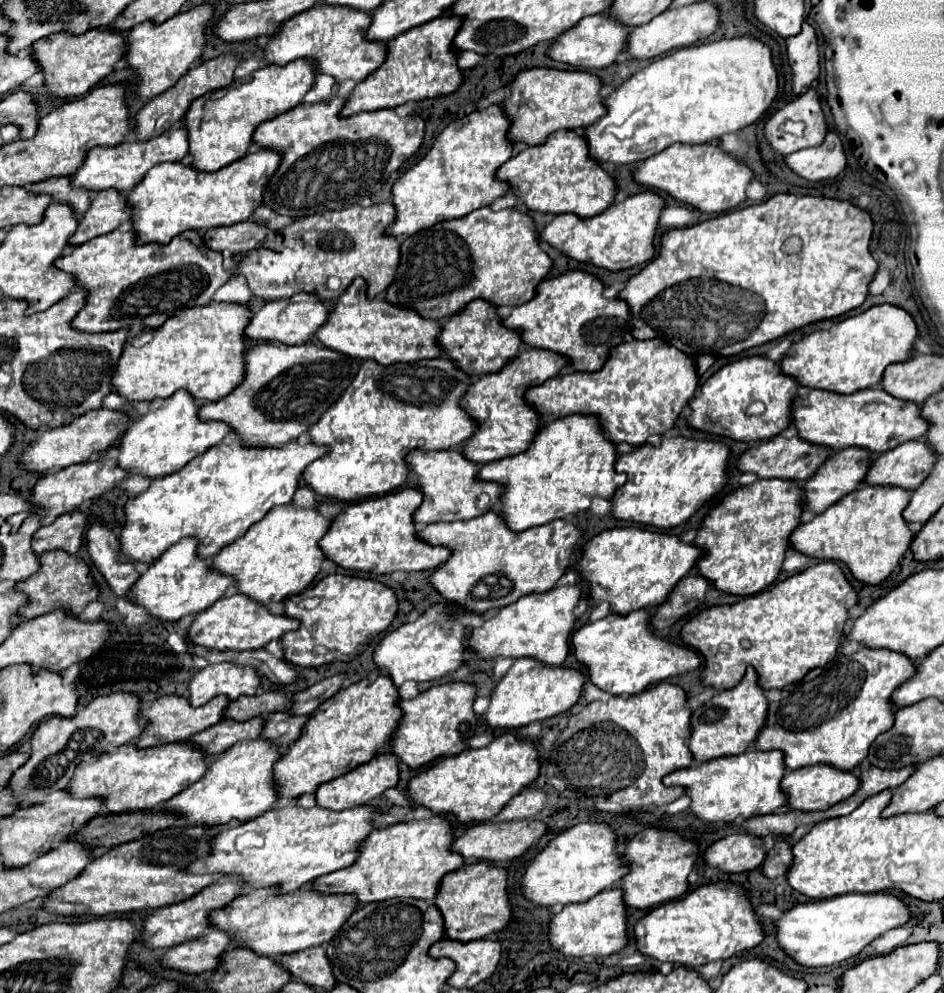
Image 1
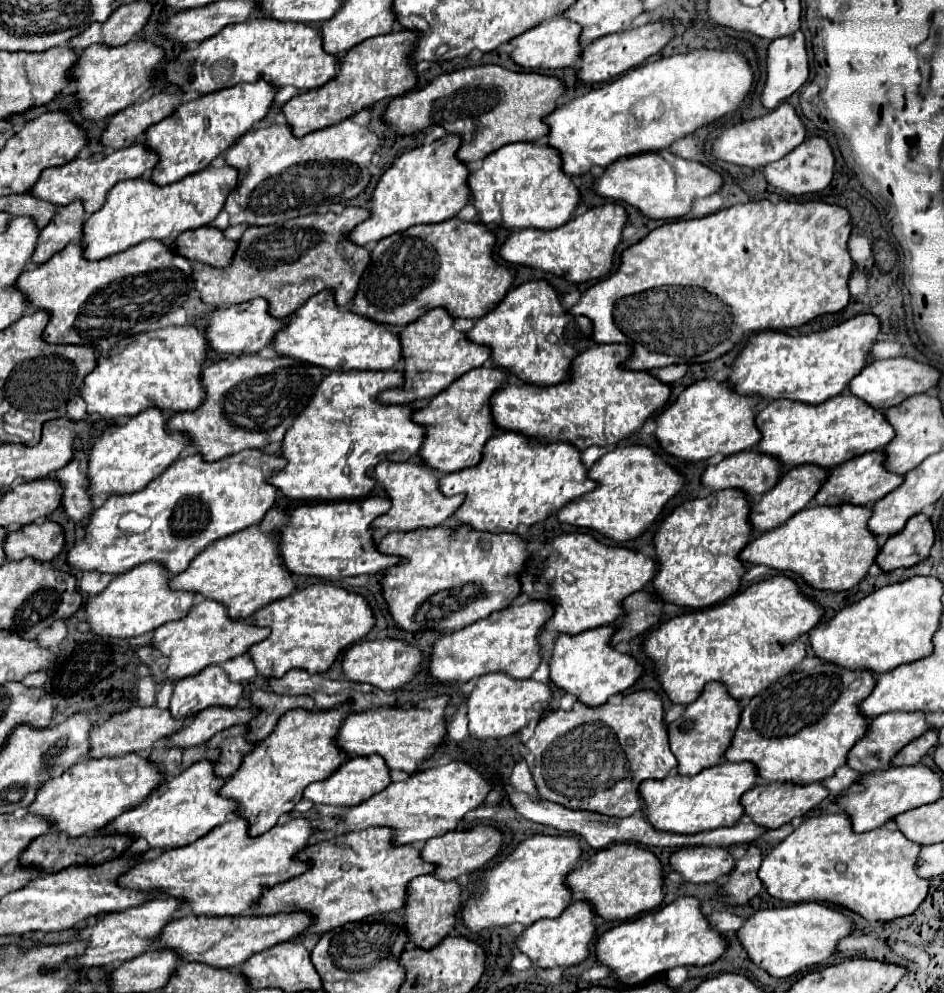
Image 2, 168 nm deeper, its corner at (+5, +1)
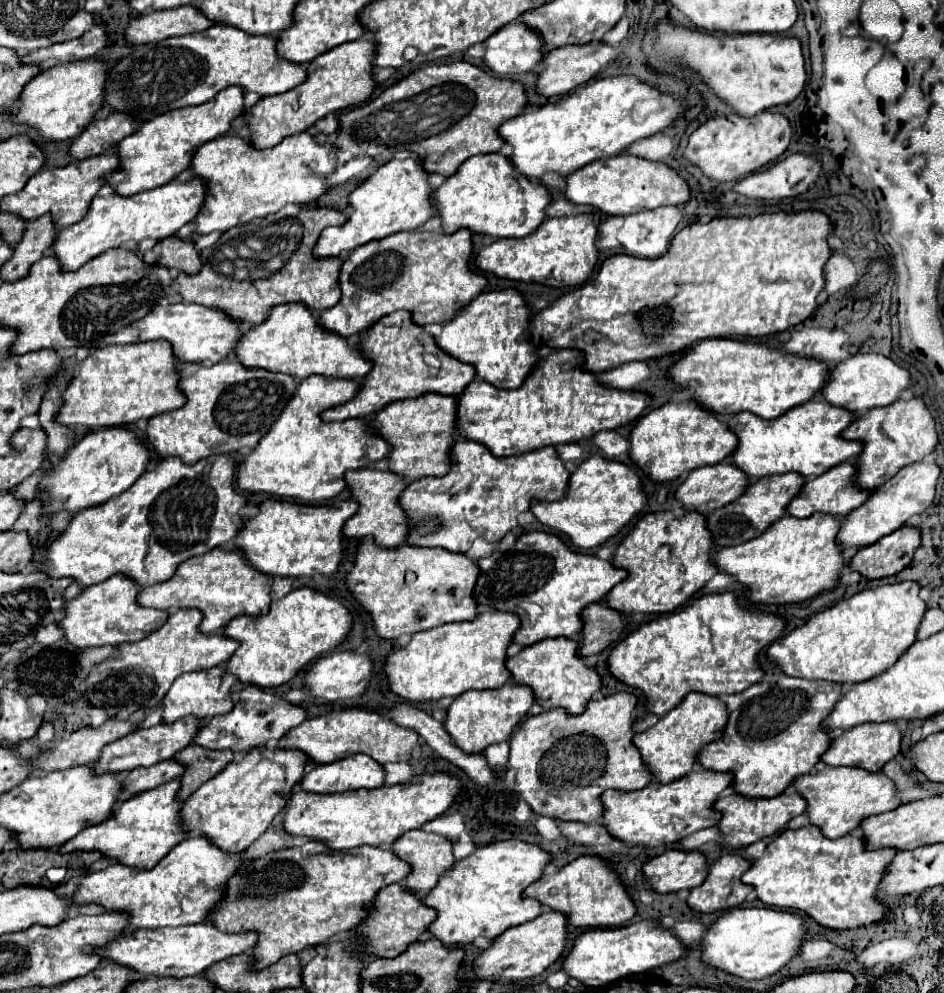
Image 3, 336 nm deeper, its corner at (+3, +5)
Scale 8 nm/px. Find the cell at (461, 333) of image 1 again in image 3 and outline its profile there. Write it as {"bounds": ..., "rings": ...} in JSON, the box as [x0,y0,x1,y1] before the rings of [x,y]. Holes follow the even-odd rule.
{"bounds":[324,311,476,421],"rings":[[[396,311],[380,319],[362,337],[360,347],[364,349],[366,357],[374,361],[372,371],[364,377],[364,391],[360,391],[356,399],[348,401],[348,405],[344,403],[344,407],[324,411],[326,419],[344,421],[352,417],[370,417],[394,401],[414,399],[428,391],[460,395],[476,377],[476,369],[470,363],[460,363],[456,357],[444,353],[438,347],[434,335],[426,333],[422,325],[412,323],[412,313],[408,311]]]}

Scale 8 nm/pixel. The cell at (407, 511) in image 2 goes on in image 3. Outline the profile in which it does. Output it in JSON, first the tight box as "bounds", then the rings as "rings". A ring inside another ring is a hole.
{"bounds":[344,469,408,545],"rings":[[[356,469],[348,471],[346,483],[352,489],[352,493],[358,497],[360,511],[352,519],[348,519],[344,533],[348,539],[360,539],[366,535],[372,535],[376,543],[380,545],[402,545],[408,535],[408,515],[404,507],[400,505],[400,495],[408,487],[406,477],[396,475],[392,471],[378,471],[378,469]]]}

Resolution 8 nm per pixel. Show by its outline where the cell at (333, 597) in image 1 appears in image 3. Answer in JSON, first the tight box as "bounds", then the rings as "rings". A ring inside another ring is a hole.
{"bounds":[224,587,352,687],"rings":[[[310,587],[294,589],[286,597],[272,601],[266,615],[240,615],[228,623],[224,635],[240,641],[240,647],[228,661],[228,671],[242,683],[278,687],[306,671],[306,667],[310,667],[318,657],[330,653],[346,641],[350,629],[352,611],[336,597],[328,597],[326,593]]]}

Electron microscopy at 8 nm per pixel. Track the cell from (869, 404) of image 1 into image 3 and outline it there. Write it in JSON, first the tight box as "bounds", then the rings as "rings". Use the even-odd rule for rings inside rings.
{"bounds":[728,399,864,479],"rings":[[[812,399],[804,405],[792,407],[778,419],[762,419],[748,411],[736,413],[728,419],[728,425],[738,435],[738,449],[734,451],[734,463],[750,477],[760,479],[766,475],[798,471],[804,477],[818,477],[834,465],[844,461],[856,461],[864,443],[860,439],[844,439],[842,433],[854,423],[856,415],[844,407],[830,405],[824,399]]]}

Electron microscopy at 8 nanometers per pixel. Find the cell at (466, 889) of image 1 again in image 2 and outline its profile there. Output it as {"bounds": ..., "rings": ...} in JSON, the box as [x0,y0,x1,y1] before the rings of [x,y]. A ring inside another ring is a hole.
{"bounds":[404,875,462,949],"rings":[[[422,875],[410,881],[410,887],[406,887],[406,907],[404,907],[406,931],[410,931],[410,943],[414,943],[420,949],[430,949],[448,935],[448,931],[456,923],[454,917],[460,903],[460,891],[462,887],[456,881],[444,883],[434,875]]]}

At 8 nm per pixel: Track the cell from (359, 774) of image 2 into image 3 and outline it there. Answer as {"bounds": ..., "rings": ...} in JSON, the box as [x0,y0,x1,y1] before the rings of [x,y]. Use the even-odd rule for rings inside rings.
{"bounds":[300,753,384,795],"rings":[[[364,753],[334,763],[318,763],[300,781],[300,787],[306,793],[320,793],[320,795],[344,793],[362,787],[376,789],[382,785],[384,785],[384,767]]]}

